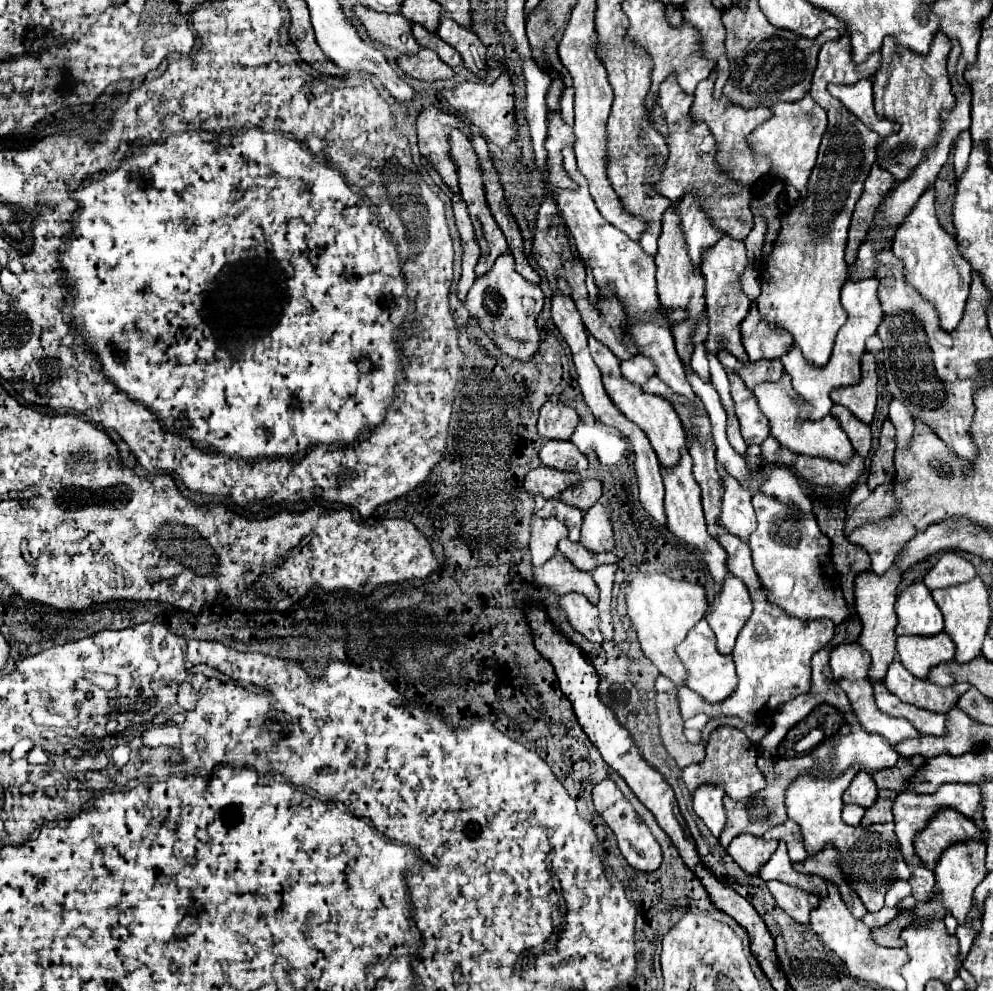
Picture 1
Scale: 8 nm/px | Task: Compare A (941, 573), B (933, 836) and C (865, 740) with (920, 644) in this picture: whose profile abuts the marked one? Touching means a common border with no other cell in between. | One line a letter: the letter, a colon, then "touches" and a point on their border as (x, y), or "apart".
A: apart
B: apart
C: apart

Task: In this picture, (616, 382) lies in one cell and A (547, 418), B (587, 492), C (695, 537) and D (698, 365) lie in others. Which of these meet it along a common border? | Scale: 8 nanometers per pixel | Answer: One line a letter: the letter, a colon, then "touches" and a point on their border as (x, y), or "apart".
A: apart
B: apart
C: touches (675, 463)
D: apart

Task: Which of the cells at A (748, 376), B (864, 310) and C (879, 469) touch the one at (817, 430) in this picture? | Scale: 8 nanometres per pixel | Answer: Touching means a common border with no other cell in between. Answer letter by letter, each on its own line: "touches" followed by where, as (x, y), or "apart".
A: touches (769, 380)
B: touches (803, 399)
C: apart

